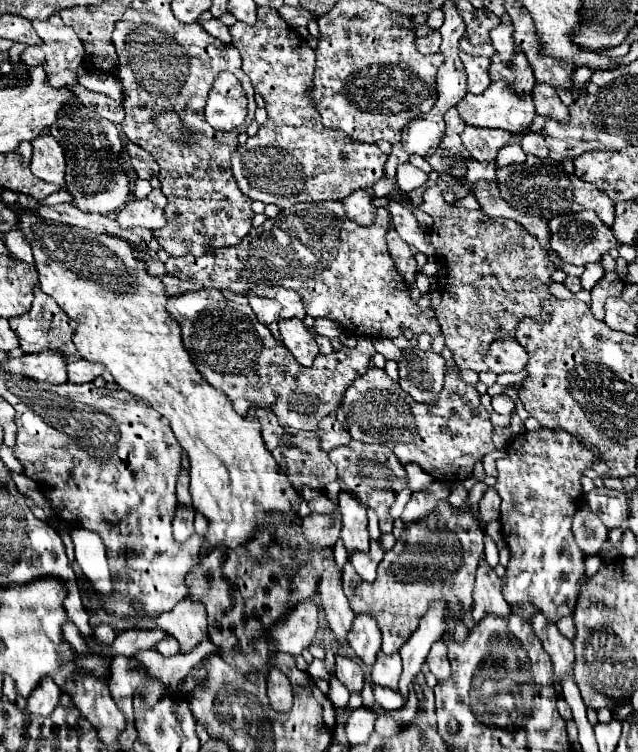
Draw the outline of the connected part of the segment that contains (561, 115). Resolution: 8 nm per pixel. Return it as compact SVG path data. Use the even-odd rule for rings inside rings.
M537 83L533 87L533 101L537 107L537 115L543 115L547 119L555 119L557 123L567 123L569 121L569 109L561 103L555 87Z

